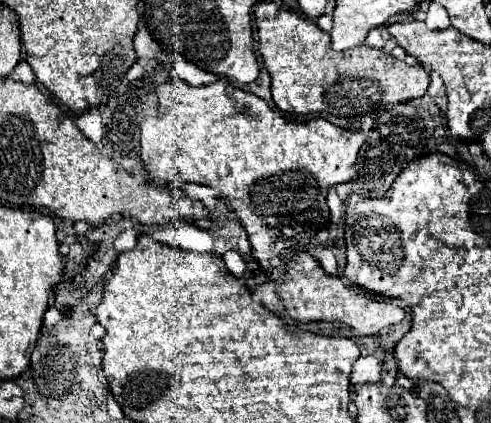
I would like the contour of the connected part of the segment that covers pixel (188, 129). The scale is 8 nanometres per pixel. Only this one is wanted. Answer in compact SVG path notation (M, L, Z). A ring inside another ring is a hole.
M169 79L161 85L157 85L157 97L159 97L159 109L155 117L143 119L141 121L141 159L145 165L147 175L153 181L163 181L163 183L197 183L197 185L207 185L207 187L215 187L231 205L231 209L237 213L241 225L245 227L247 235L249 235L249 243L253 249L253 255L259 263L259 269L263 273L267 273L269 269L275 269L281 265L281 255L287 249L293 249L295 245L309 245L311 239L323 231L329 223L329 209L327 209L327 191L331 185L335 183L349 183L355 175L355 161L357 161L357 153L365 141L363 133L353 133L353 131L345 131L341 127L335 127L333 123L317 117L317 119L309 119L305 123L297 123L297 121L289 121L283 115L275 113L273 109L269 109L269 105L259 99L253 93L245 93L241 89L235 89L227 79L219 79L211 85L203 85L203 87L191 87L189 83L181 81L181 79Z

